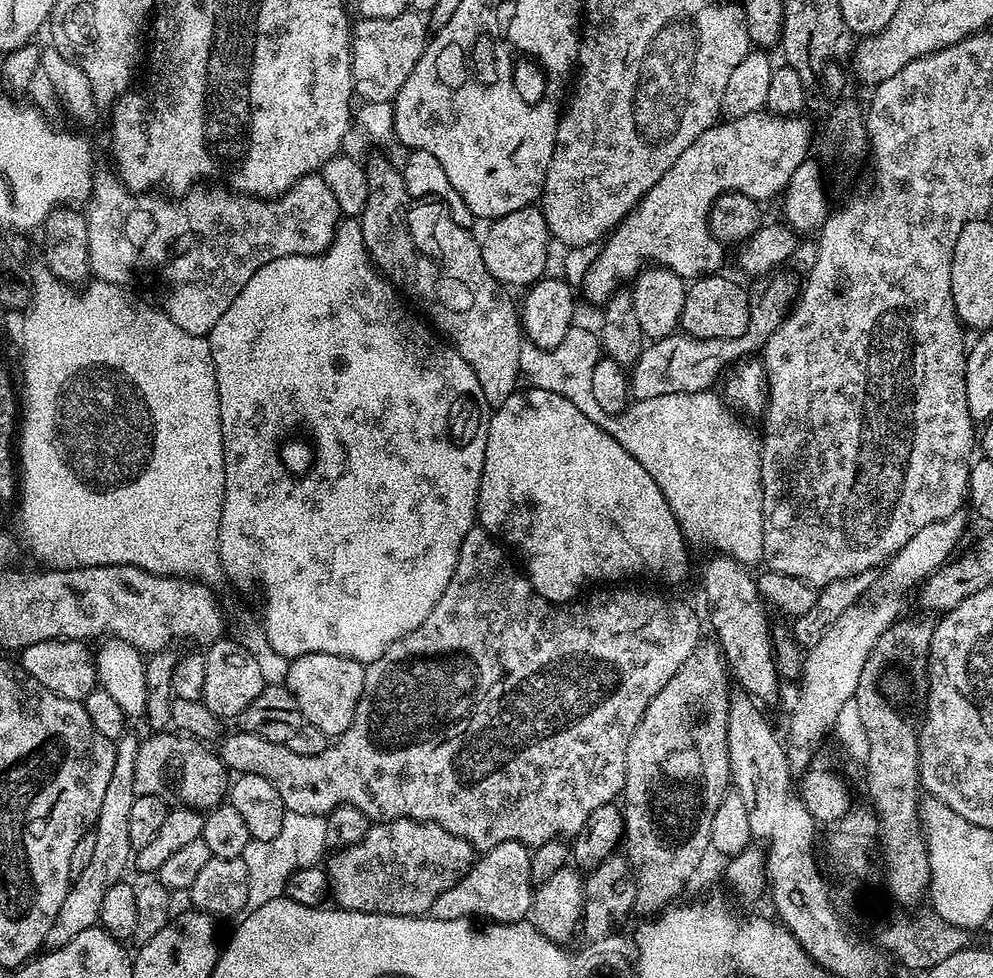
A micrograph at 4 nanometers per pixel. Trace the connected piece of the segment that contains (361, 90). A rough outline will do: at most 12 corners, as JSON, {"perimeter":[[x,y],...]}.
{"perimeter":[[413,10],[352,24],[352,87],[391,102],[430,39]]}

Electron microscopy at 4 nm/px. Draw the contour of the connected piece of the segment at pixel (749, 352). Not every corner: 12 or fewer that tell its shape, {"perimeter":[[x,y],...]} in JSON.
{"perimeter":[[774,272],[749,295],[738,338],[681,332],[645,345],[629,373],[635,401],[709,391],[759,353],[798,296]]}

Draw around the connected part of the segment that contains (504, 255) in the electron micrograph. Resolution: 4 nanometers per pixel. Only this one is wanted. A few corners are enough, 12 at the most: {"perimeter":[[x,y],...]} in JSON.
{"perimeter":[[539,207],[491,221],[482,262],[497,284],[545,275],[550,233]]}

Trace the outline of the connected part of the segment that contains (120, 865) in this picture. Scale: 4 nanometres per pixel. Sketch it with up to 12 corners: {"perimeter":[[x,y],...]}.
{"perimeter":[[140,740],[115,741],[114,774],[75,873],[44,948],[97,927],[102,898],[134,856],[130,809]]}

